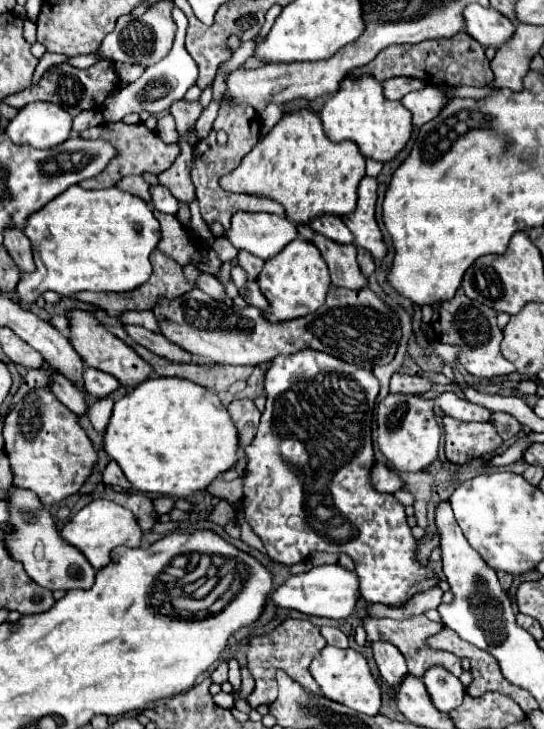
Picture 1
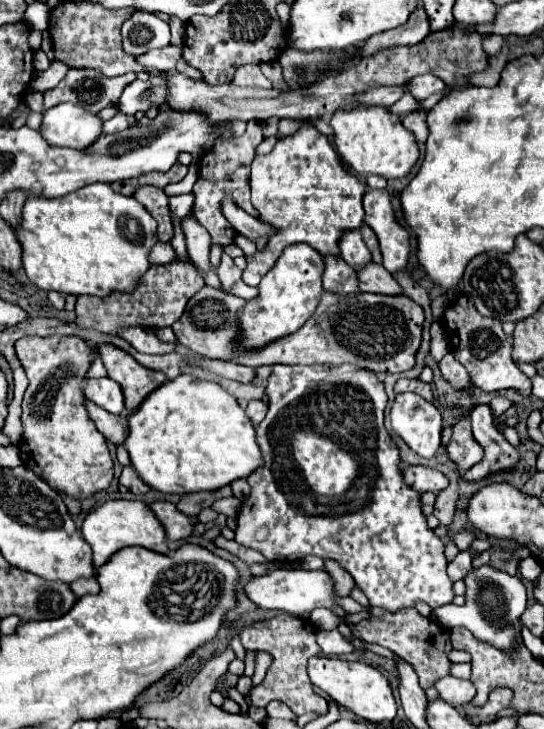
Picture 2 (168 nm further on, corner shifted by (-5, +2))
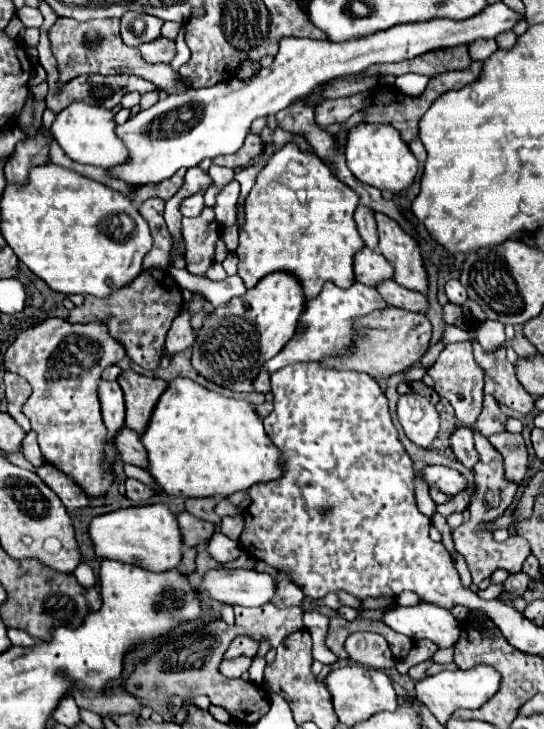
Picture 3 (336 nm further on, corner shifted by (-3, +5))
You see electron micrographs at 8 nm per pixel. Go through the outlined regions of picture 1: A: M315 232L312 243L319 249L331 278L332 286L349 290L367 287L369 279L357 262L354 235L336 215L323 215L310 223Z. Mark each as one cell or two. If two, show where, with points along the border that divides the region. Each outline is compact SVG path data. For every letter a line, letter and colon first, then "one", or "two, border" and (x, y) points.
A: two, border (315, 233), (318, 232), (334, 242), (353, 244)

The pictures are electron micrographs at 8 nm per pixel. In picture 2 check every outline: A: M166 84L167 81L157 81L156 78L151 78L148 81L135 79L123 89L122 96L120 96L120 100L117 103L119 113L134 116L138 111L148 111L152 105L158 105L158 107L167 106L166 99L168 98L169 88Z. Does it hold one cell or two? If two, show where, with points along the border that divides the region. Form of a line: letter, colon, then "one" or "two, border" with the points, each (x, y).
A: one

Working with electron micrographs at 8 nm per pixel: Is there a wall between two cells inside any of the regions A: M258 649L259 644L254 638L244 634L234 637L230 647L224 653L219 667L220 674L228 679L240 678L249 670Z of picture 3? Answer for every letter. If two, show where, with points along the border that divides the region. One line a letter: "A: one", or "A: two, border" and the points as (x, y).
A: two, border (252, 658), (239, 655), (230, 659), (223, 659)

